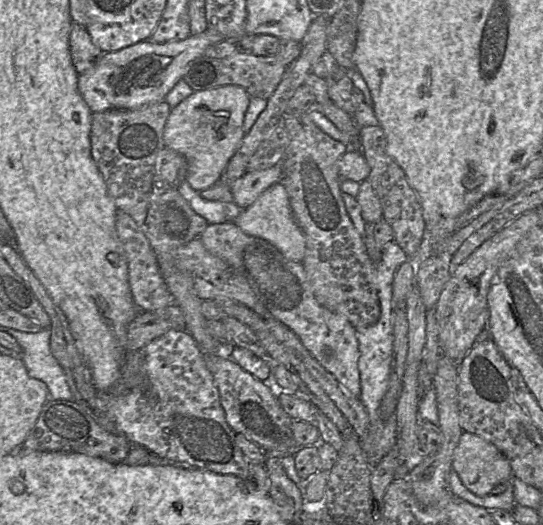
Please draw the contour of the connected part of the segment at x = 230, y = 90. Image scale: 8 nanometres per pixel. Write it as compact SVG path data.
M224 85L195 91L171 109L165 124L165 148L173 150L187 161L186 181L197 192L216 184L243 139L243 122L250 96L238 85Z

